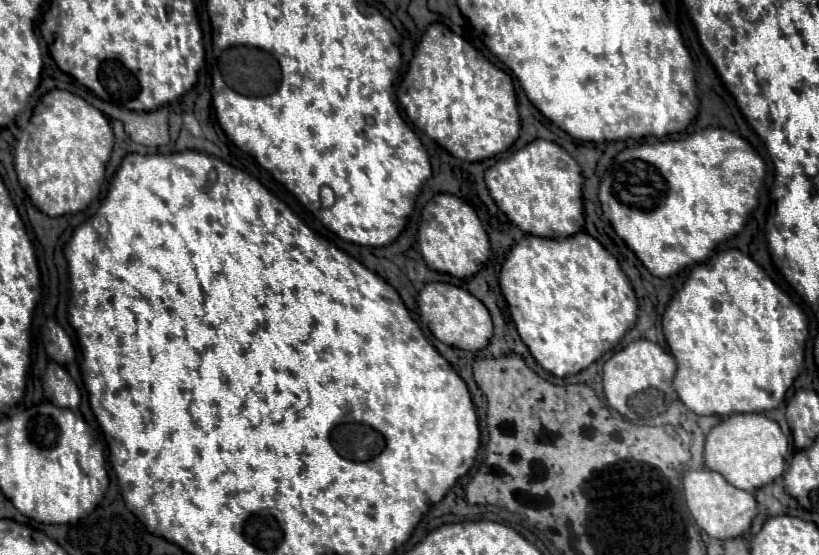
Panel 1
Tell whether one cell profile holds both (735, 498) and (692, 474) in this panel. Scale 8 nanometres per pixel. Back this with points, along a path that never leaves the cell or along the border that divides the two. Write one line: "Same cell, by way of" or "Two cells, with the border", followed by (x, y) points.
Same cell, by way of (713, 492)

